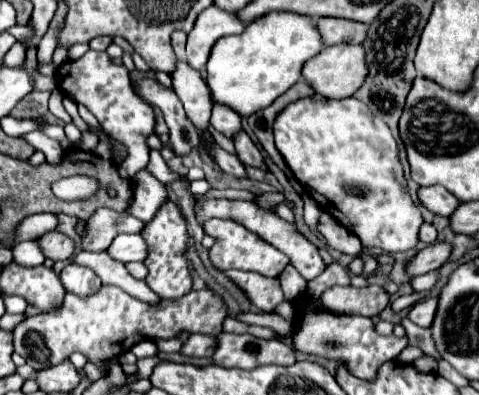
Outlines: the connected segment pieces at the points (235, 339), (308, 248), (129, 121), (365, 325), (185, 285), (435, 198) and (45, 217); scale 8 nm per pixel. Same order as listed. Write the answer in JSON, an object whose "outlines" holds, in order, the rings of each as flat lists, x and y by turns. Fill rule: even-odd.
{"outlines":[[[220,333,214,363,222,367,254,369,258,365,294,365,296,349,284,339,258,339,250,333]],[[208,199,208,201,196,201,196,217,198,217,198,223,202,225,204,219,210,219,210,217,222,217,222,219,234,219,236,223,244,225,246,229,250,229,252,233,260,235,264,241,268,241,270,245,274,245,276,249,280,249,284,255,288,255,290,263,300,271,300,275,310,281,314,279,316,275,320,275,324,271,324,259,320,257,318,253,318,247,306,239,294,223,288,223,284,221,282,217,276,215,276,211,272,209,264,209,260,205,256,205,254,201,230,201,230,199]],[[90,49,78,61,69,60,64,63,56,72,56,80,59,88,64,89,64,93,72,93,76,103,82,103,100,121,100,127,106,135,110,135,126,147,128,165,120,164,118,171,123,179,131,181,148,163,148,137,156,129,156,113,152,105,148,105,134,93,128,69,124,65,114,65,106,53]],[[308,295,294,301,294,307,298,309,298,331,294,335,294,345,298,351,304,353,316,353,328,359,340,359,342,363,352,369,352,373,360,379,374,379,376,371,382,363,392,361,400,355,400,351,408,345,408,337,382,337,374,331,374,323,368,317,362,315,336,315,332,311,316,311,310,313,304,309,304,305,310,301]],[[166,199,164,205,156,211,154,219,144,225,140,235,148,245,148,255,144,259,144,265,148,269,148,275,144,281,148,283,148,287,154,293,158,293,162,299,180,299,188,295,192,291,192,271,186,259,190,235,188,235,188,223,182,217,180,207,174,201]],[[434,185,434,187,418,187,418,199,420,203,436,213,436,215,444,215,444,217,450,217,452,211,458,207,458,199,446,191,442,185]],[[38,213,32,217,26,217,18,227,16,227,16,239,14,243,26,241,26,239,38,239,42,233,50,231,56,227,56,215,54,213]]]}

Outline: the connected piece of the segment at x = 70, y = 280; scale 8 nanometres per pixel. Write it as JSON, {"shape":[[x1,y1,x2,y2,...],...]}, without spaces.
{"shape":[[60,273,64,287,78,297,88,297,88,293,96,293,100,289,100,279,96,273]]}

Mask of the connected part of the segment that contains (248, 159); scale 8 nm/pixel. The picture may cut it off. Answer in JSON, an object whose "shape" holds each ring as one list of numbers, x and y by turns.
{"shape":[[240,131,234,139,234,145,236,145,236,155,240,157,240,161,248,167,256,167,256,169,262,169,262,171,270,171,268,165,264,163,264,157,262,153,258,151,258,147,252,143,252,139]]}

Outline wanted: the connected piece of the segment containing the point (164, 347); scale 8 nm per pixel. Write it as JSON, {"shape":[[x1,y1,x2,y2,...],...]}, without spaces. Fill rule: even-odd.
{"shape":[[182,331,180,333,180,337,174,337,174,339,166,339,166,341,156,341,156,345,158,345,158,349,160,351,164,351,164,353,178,353,180,349,182,349,182,345,184,345,184,341,188,339,188,331]]}

